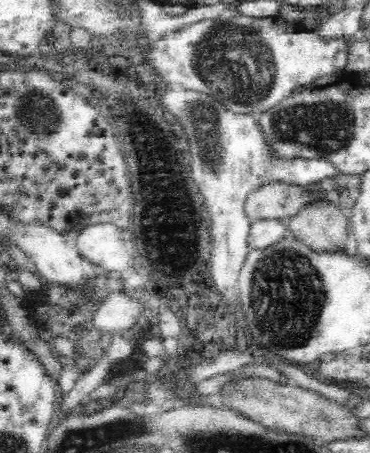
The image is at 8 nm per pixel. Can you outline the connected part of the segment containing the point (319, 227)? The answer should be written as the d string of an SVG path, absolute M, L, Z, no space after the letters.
M316 201L302 208L294 218L290 218L288 228L291 230L291 237L302 241L312 252L346 251L349 219L341 214L339 209L338 205L330 201Z

